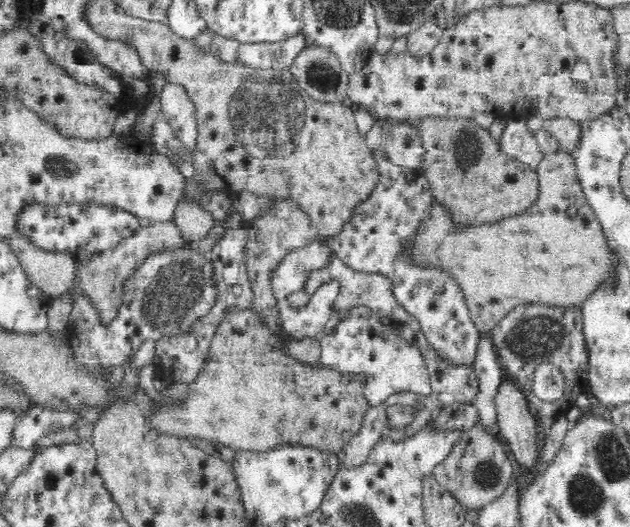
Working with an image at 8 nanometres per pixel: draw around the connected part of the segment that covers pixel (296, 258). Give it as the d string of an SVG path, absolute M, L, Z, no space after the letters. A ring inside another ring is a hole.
M319 234L308 247L289 251L269 275L271 294L282 301L291 291L304 289L308 272L327 264L328 258L328 239Z

